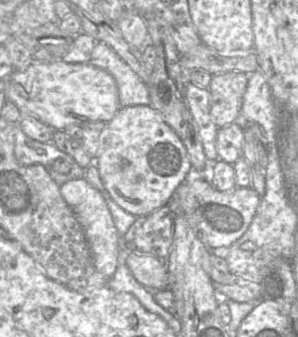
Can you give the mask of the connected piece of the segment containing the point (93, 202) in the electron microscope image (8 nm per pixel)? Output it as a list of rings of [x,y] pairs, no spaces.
[[[86,179],[68,181],[60,187],[60,192],[83,228],[97,272],[105,278],[112,277],[118,267],[119,233],[104,197]]]

